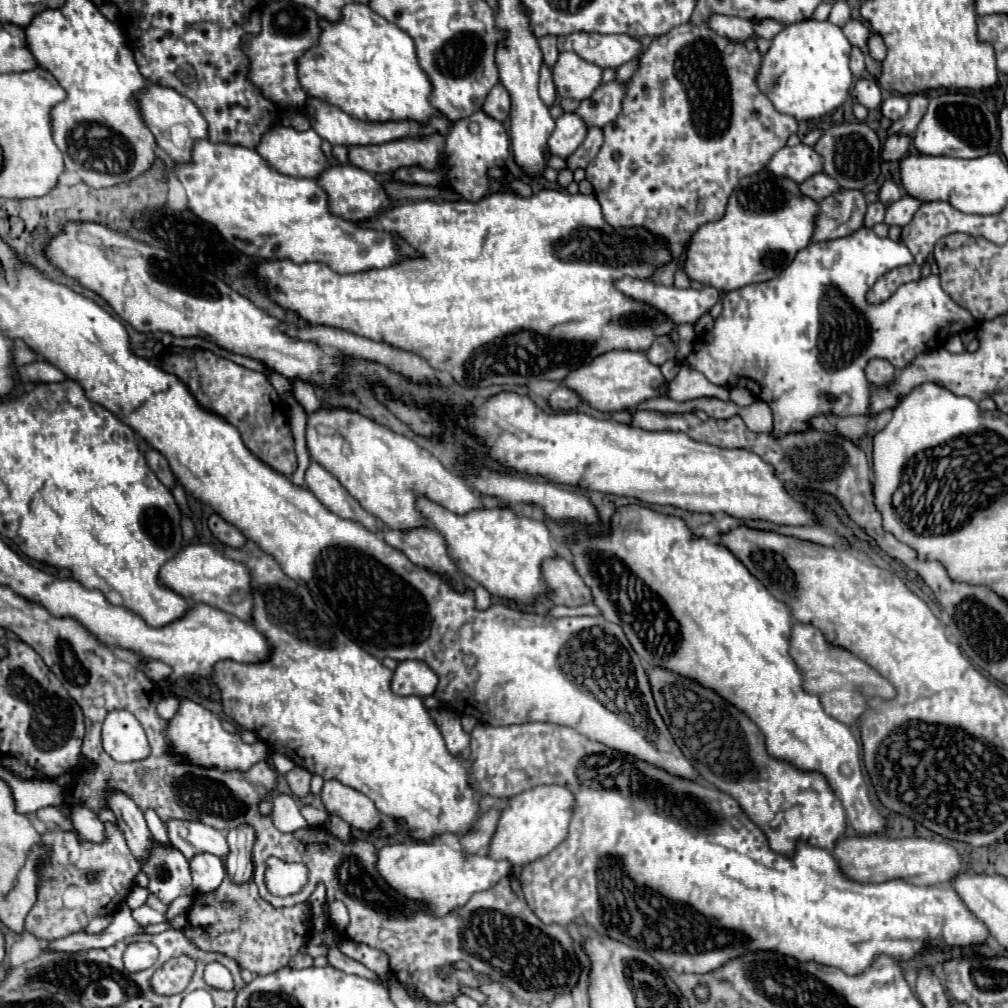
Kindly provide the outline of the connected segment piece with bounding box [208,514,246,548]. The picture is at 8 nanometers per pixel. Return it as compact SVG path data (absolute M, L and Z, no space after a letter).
M212 514L208 518L208 528L210 532L226 546L232 546L232 548L242 548L246 544L246 536L232 524L228 524L226 520L222 520L218 514Z

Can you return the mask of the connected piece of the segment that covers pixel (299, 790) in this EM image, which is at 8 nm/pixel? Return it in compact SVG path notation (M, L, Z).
M296 766L294 770L288 772L288 784L296 796L306 796L310 792L310 780L312 780L312 774L306 768Z

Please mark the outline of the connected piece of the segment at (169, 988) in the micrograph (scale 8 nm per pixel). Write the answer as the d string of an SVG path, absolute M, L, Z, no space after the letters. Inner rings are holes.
M188 956L170 958L168 962L164 962L164 966L160 966L154 972L152 988L156 994L162 994L162 996L180 994L188 986L192 974L194 974L192 958L188 958Z

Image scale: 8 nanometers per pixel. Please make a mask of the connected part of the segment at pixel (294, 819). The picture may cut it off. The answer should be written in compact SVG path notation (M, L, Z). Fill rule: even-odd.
M276 794L272 798L272 822L280 832L294 832L306 824L296 800L286 794Z

